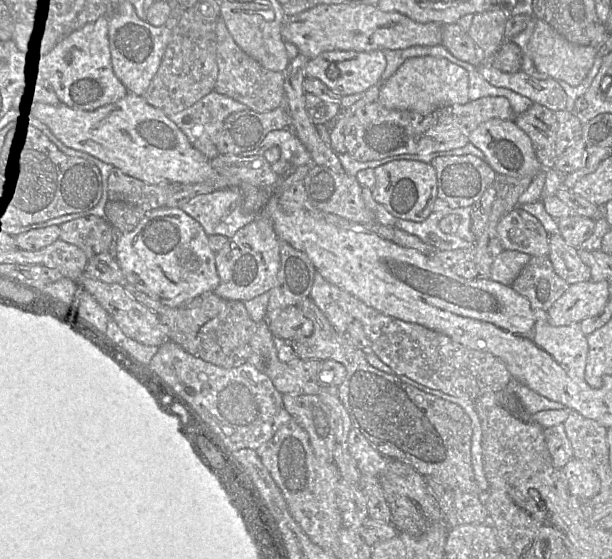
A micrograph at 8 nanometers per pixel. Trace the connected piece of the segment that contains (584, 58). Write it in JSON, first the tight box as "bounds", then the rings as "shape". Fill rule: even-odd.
{"bounds":[528,19,596,87],"shape":[[[539,19],[529,40],[528,51],[536,69],[540,73],[547,74],[557,81],[564,81],[572,87],[578,86],[584,80],[591,70],[596,57],[595,47],[573,44],[549,24]]]}

